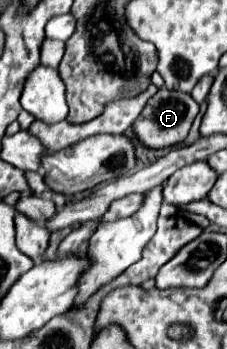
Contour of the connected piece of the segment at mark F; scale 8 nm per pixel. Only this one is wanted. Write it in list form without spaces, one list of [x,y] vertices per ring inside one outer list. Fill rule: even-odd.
[[[158,89],[158,93],[148,101],[142,115],[134,121],[134,135],[140,143],[144,143],[148,149],[162,149],[172,147],[178,143],[184,143],[190,125],[194,117],[198,115],[198,103],[192,99],[190,93],[184,91],[172,91],[172,89]]]

